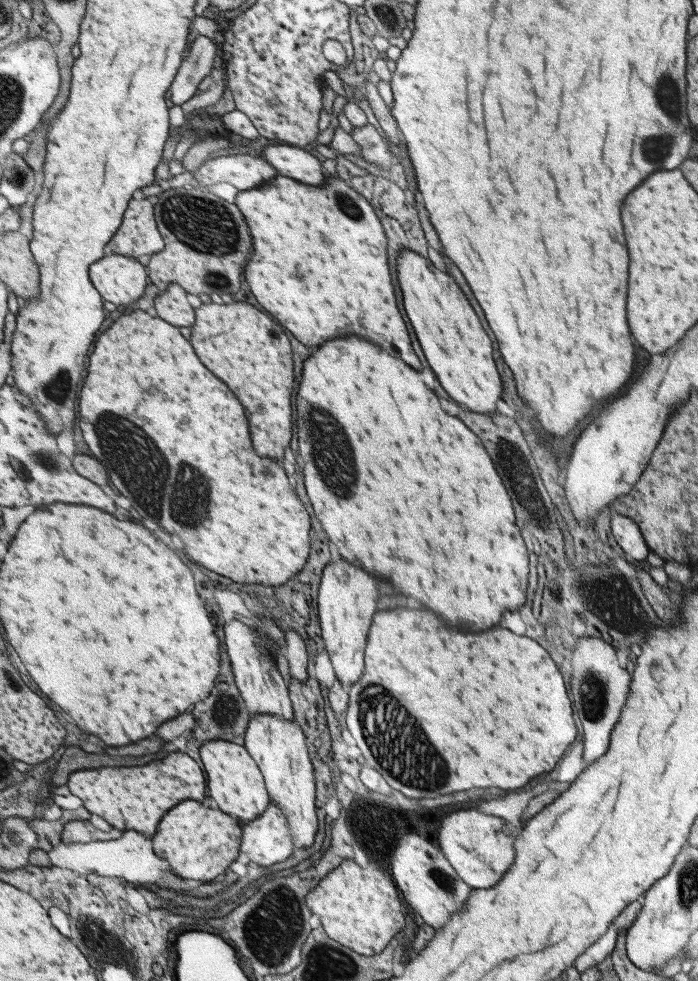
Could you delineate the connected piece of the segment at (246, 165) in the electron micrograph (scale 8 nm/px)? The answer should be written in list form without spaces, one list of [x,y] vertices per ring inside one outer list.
[[[237,154],[215,157],[195,171],[195,177],[202,188],[217,182],[228,182],[239,191],[255,188],[265,180],[275,178],[279,172],[265,157],[251,154]]]

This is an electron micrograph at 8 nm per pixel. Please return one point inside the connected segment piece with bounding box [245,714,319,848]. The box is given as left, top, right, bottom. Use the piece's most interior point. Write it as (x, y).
(278, 745)

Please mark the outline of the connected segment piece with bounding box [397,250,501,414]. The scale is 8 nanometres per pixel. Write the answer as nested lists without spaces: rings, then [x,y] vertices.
[[[401,250],[397,256],[397,280],[401,286],[401,294],[403,294],[405,316],[409,316],[415,336],[419,340],[419,346],[425,354],[425,360],[427,360],[429,368],[433,370],[433,374],[437,376],[441,388],[449,394],[451,400],[455,400],[463,408],[477,412],[477,414],[489,414],[489,412],[493,414],[495,402],[501,396],[501,380],[497,376],[497,370],[495,370],[495,364],[491,358],[491,342],[489,342],[485,330],[481,328],[475,312],[471,310],[469,302],[465,300],[463,292],[455,286],[451,276],[435,270],[425,258],[421,258],[409,250]]]

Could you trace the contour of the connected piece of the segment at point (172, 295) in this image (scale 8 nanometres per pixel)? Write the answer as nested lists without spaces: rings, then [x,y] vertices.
[[[170,283],[169,288],[154,299],[157,316],[177,326],[193,326],[195,310],[187,300],[187,293],[180,284]]]

